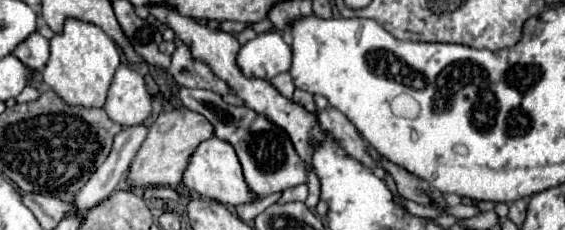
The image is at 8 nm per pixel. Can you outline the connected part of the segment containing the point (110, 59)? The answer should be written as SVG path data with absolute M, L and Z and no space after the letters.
M67 18L63 30L49 40L49 60L41 70L41 80L71 106L103 106L113 70L117 70L119 64L119 46L113 38L91 22Z

